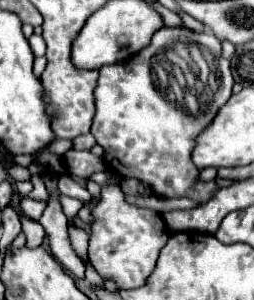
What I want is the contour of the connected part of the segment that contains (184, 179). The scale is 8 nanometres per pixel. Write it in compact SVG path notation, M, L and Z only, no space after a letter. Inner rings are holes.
M161 27L151 37L151 43L133 55L125 63L105 65L99 69L99 81L95 89L95 119L91 125L91 133L95 135L97 143L105 149L105 163L109 169L119 171L123 177L135 177L145 181L155 195L159 197L191 197L199 203L211 197L217 189L213 181L209 183L195 183L199 171L191 163L191 147L193 137L211 123L213 115L227 103L231 97L233 77L229 69L229 61L219 57L219 71L221 71L221 87L217 89L215 101L209 103L207 111L199 115L187 115L181 103L169 101L163 95L157 95L157 89L151 81L151 57L159 51L169 49L177 39L191 39L203 43L211 53L221 51L221 41L211 33L195 33L187 27Z

